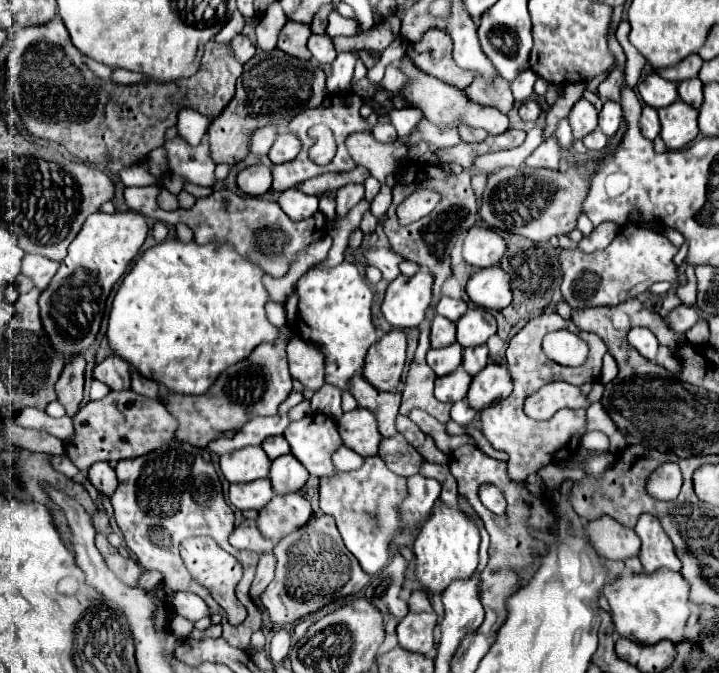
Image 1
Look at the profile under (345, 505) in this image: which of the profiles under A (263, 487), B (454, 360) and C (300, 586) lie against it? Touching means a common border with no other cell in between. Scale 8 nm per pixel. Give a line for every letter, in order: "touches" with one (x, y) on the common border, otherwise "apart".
A: apart
B: apart
C: touches (345, 545)

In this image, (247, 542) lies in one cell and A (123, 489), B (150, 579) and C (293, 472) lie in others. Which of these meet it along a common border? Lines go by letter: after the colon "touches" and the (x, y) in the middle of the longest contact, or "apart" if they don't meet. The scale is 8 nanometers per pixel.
A: touches (236, 547)
B: apart
C: apart

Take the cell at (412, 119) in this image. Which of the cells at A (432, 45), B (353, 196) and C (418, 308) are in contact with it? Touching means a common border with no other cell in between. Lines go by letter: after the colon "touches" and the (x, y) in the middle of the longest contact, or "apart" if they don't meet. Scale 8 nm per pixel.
A: apart
B: apart
C: apart

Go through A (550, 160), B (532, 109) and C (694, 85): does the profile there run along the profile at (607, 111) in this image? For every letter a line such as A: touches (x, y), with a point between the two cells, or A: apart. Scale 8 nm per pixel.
A: apart
B: apart
C: apart

